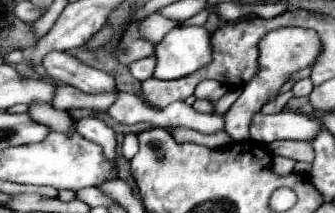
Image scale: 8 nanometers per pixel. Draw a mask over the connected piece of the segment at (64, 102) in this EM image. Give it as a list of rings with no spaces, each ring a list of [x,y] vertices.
[[[56,86],[52,106],[58,108],[58,110],[92,108],[92,110],[98,110],[98,112],[106,112],[106,108],[112,104],[114,98],[116,98],[116,92],[108,94],[108,96],[88,96],[74,86]]]

